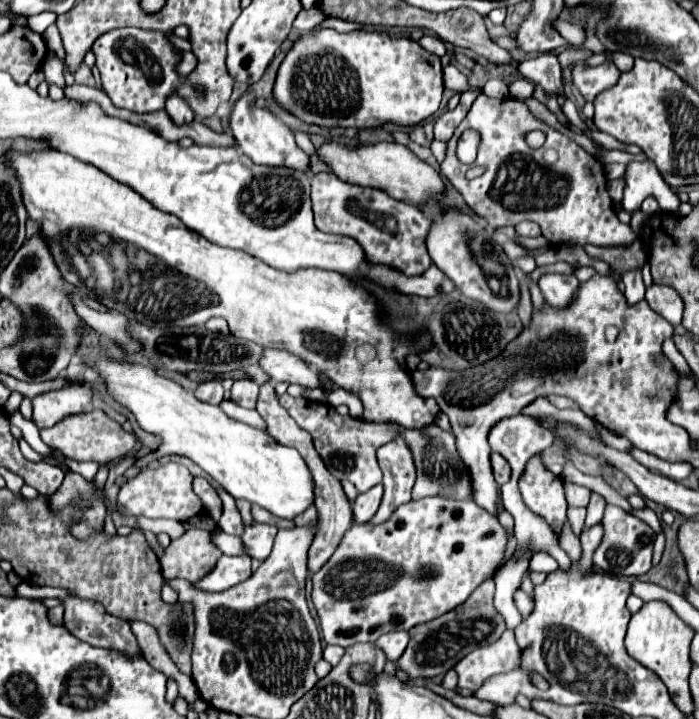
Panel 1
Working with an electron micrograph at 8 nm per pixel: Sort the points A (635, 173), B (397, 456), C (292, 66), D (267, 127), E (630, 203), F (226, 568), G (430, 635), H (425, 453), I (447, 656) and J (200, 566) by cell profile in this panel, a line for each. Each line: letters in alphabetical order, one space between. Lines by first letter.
A E
B
C
D
F
G I
H
J

